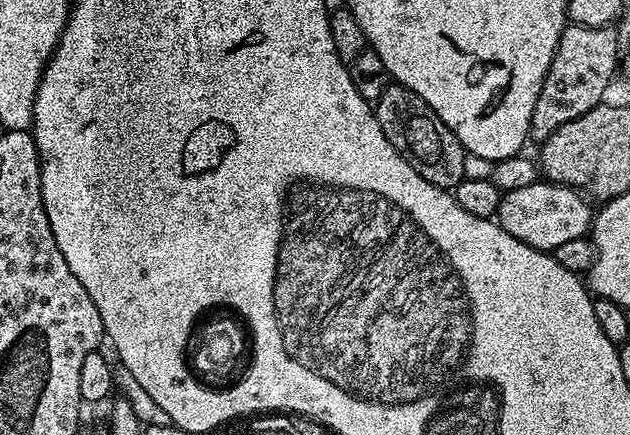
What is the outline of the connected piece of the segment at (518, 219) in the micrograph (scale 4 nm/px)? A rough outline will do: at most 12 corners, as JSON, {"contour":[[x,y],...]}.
{"contour":[[539,181],[505,192],[496,222],[552,253],[591,230],[583,192]]}

